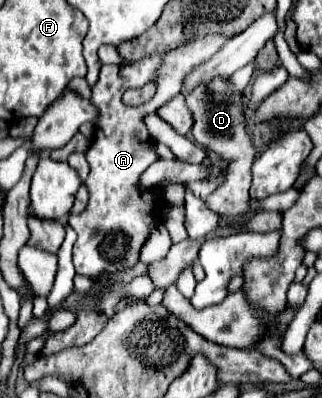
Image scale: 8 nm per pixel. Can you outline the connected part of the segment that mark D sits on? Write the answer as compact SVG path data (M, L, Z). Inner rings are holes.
M215 80L209 88L197 88L185 96L187 108L193 112L193 138L207 150L217 152L229 164L229 176L223 186L219 186L209 198L207 206L219 212L221 222L231 224L247 216L249 212L249 186L251 186L251 166L253 166L253 144L245 132L243 100L233 100L229 94L227 80Z

